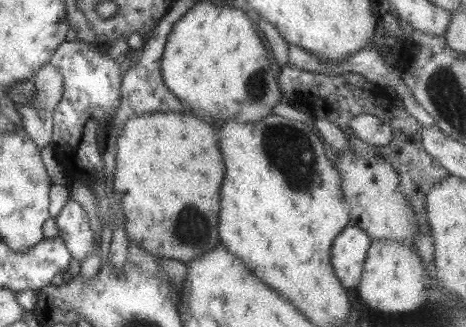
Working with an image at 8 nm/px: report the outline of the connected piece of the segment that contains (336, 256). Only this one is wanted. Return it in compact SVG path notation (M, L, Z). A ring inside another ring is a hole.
M346 225L330 246L332 272L342 287L352 288L360 282L360 275L371 238L354 225Z

